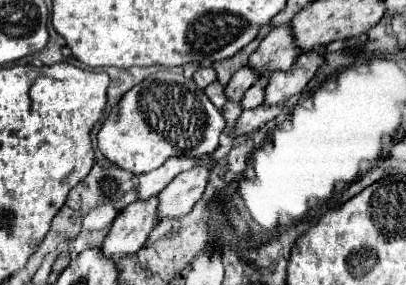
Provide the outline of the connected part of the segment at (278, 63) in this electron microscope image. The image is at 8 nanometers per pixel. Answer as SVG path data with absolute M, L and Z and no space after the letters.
M278 25L260 43L258 51L250 55L250 65L260 73L268 75L274 69L290 69L298 59L300 49L292 37L290 25Z

